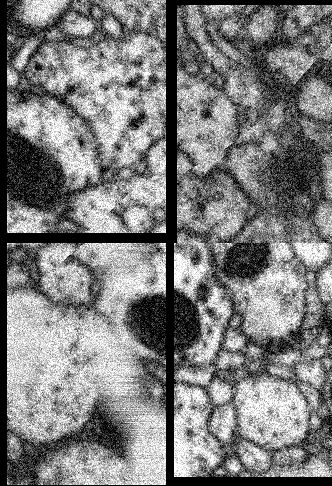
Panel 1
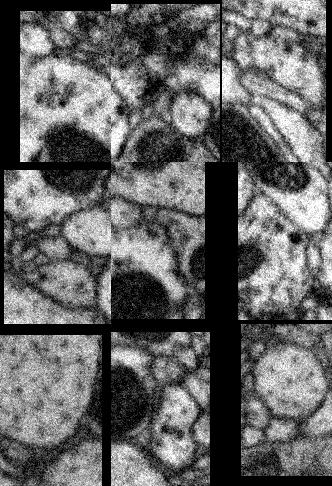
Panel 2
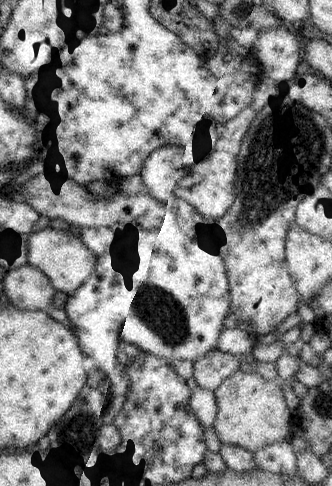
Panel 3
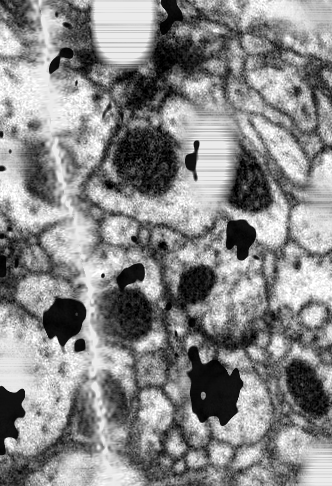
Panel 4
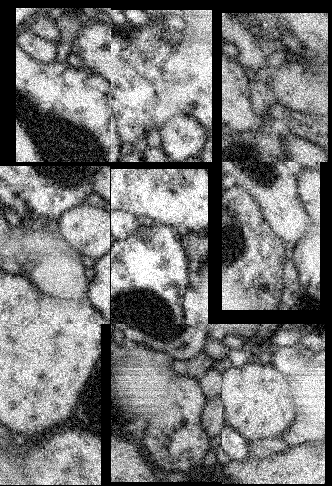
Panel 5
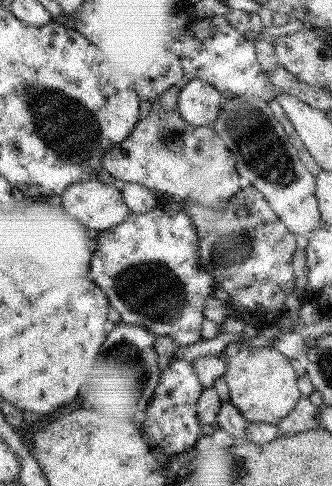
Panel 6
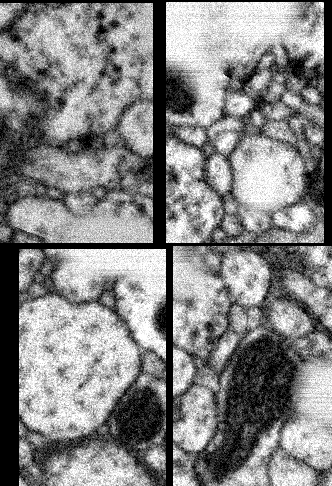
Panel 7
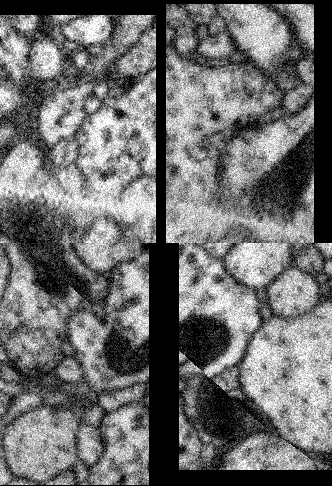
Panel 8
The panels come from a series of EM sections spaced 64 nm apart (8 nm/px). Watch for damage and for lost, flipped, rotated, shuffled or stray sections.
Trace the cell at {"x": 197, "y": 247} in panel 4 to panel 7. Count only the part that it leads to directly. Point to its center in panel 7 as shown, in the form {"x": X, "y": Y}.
{"x": 260, "y": 391}

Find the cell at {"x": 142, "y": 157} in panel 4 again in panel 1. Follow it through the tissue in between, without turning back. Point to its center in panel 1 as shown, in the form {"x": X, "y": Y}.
{"x": 216, "y": 206}

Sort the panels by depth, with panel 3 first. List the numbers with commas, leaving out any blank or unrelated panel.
3, 7, 8, 1, 5, 6, 2, 4

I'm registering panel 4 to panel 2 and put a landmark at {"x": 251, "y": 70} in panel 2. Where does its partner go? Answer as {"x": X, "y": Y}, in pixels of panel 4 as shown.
{"x": 246, "y": 88}

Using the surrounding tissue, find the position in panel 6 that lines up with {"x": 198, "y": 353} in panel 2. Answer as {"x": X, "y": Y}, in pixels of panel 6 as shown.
{"x": 204, "y": 334}

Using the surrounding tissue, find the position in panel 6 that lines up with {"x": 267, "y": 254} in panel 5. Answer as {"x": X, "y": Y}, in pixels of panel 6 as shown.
{"x": 281, "y": 252}

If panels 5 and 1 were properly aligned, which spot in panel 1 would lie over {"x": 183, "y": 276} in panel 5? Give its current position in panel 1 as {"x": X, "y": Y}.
{"x": 203, "y": 274}

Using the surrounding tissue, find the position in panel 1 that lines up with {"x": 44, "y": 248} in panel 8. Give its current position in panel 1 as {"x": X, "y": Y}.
{"x": 283, "y": 212}

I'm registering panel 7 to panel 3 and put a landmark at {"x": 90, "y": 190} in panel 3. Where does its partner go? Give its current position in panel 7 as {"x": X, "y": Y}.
{"x": 64, "y": 154}

